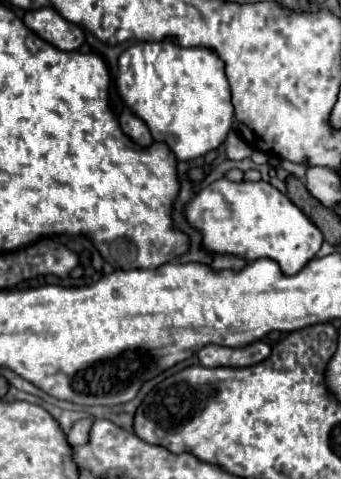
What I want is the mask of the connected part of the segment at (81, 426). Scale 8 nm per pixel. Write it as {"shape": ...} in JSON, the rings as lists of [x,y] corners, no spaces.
{"shape":[[[79,419],[79,421],[75,421],[73,427],[71,427],[71,431],[67,433],[67,441],[71,445],[83,445],[83,443],[87,443],[91,421],[93,419]]]}

